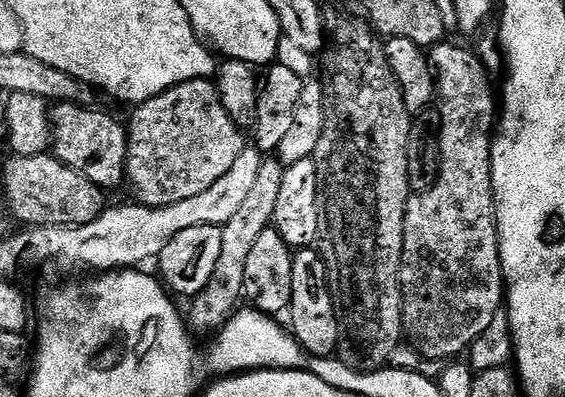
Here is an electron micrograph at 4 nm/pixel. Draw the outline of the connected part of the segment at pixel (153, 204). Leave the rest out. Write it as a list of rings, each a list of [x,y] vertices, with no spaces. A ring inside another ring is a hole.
[[[211,80],[178,83],[162,95],[154,95],[131,110],[132,118],[126,121],[128,150],[126,151],[126,185],[132,188],[131,200],[137,205],[148,205],[151,209],[166,207],[170,203],[182,203],[201,191],[214,187],[230,167],[234,159],[246,148],[245,134],[226,115],[220,96]]]

